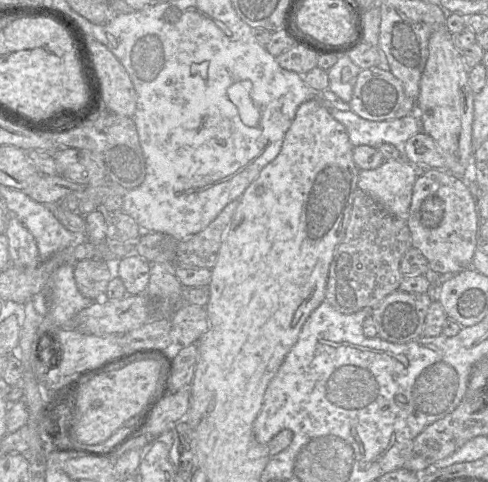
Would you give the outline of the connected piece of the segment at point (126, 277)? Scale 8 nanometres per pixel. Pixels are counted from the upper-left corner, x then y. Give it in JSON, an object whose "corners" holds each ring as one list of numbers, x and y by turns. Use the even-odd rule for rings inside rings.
{"corners":[[131,253,118,263,117,276,123,281,128,295,146,292,150,278,150,263]]}

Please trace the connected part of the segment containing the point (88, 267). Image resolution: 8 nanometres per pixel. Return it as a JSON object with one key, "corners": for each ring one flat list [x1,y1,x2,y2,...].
{"corners":[[81,260,74,265,74,278,80,293,97,301,103,298,112,279,104,261]]}

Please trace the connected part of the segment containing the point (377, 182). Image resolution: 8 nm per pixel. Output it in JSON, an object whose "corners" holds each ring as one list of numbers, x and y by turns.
{"corners":[[401,157,386,160,375,169,360,170,358,188,406,221,416,178,412,164]]}

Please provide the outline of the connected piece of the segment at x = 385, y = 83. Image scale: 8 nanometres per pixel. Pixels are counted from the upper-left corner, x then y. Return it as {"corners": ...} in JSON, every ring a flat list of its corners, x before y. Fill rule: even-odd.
{"corners":[[385,66,362,69,349,102,351,111,374,121,402,118,413,112,415,104]]}

